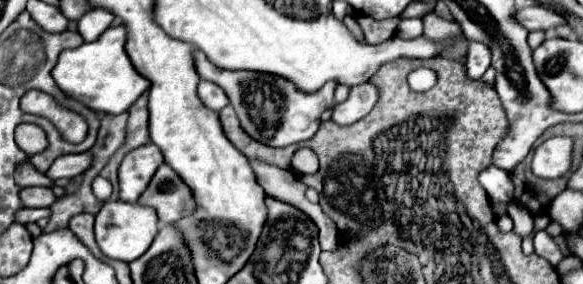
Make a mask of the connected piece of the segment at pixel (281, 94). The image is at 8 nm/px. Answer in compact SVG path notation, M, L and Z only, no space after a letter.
M203 52L195 54L195 66L197 66L197 72L201 78L211 80L225 90L225 94L229 96L229 100L231 100L231 104L241 120L241 128L249 136L253 136L253 140L263 142L267 146L285 148L285 146L291 146L295 142L309 140L321 124L321 114L329 106L335 104L335 100L333 100L335 82L327 82L315 94L303 94L303 92L295 90L295 86L289 84L287 80L273 76L273 74L231 72L231 70L217 68L215 64L211 64L207 60L207 56Z

